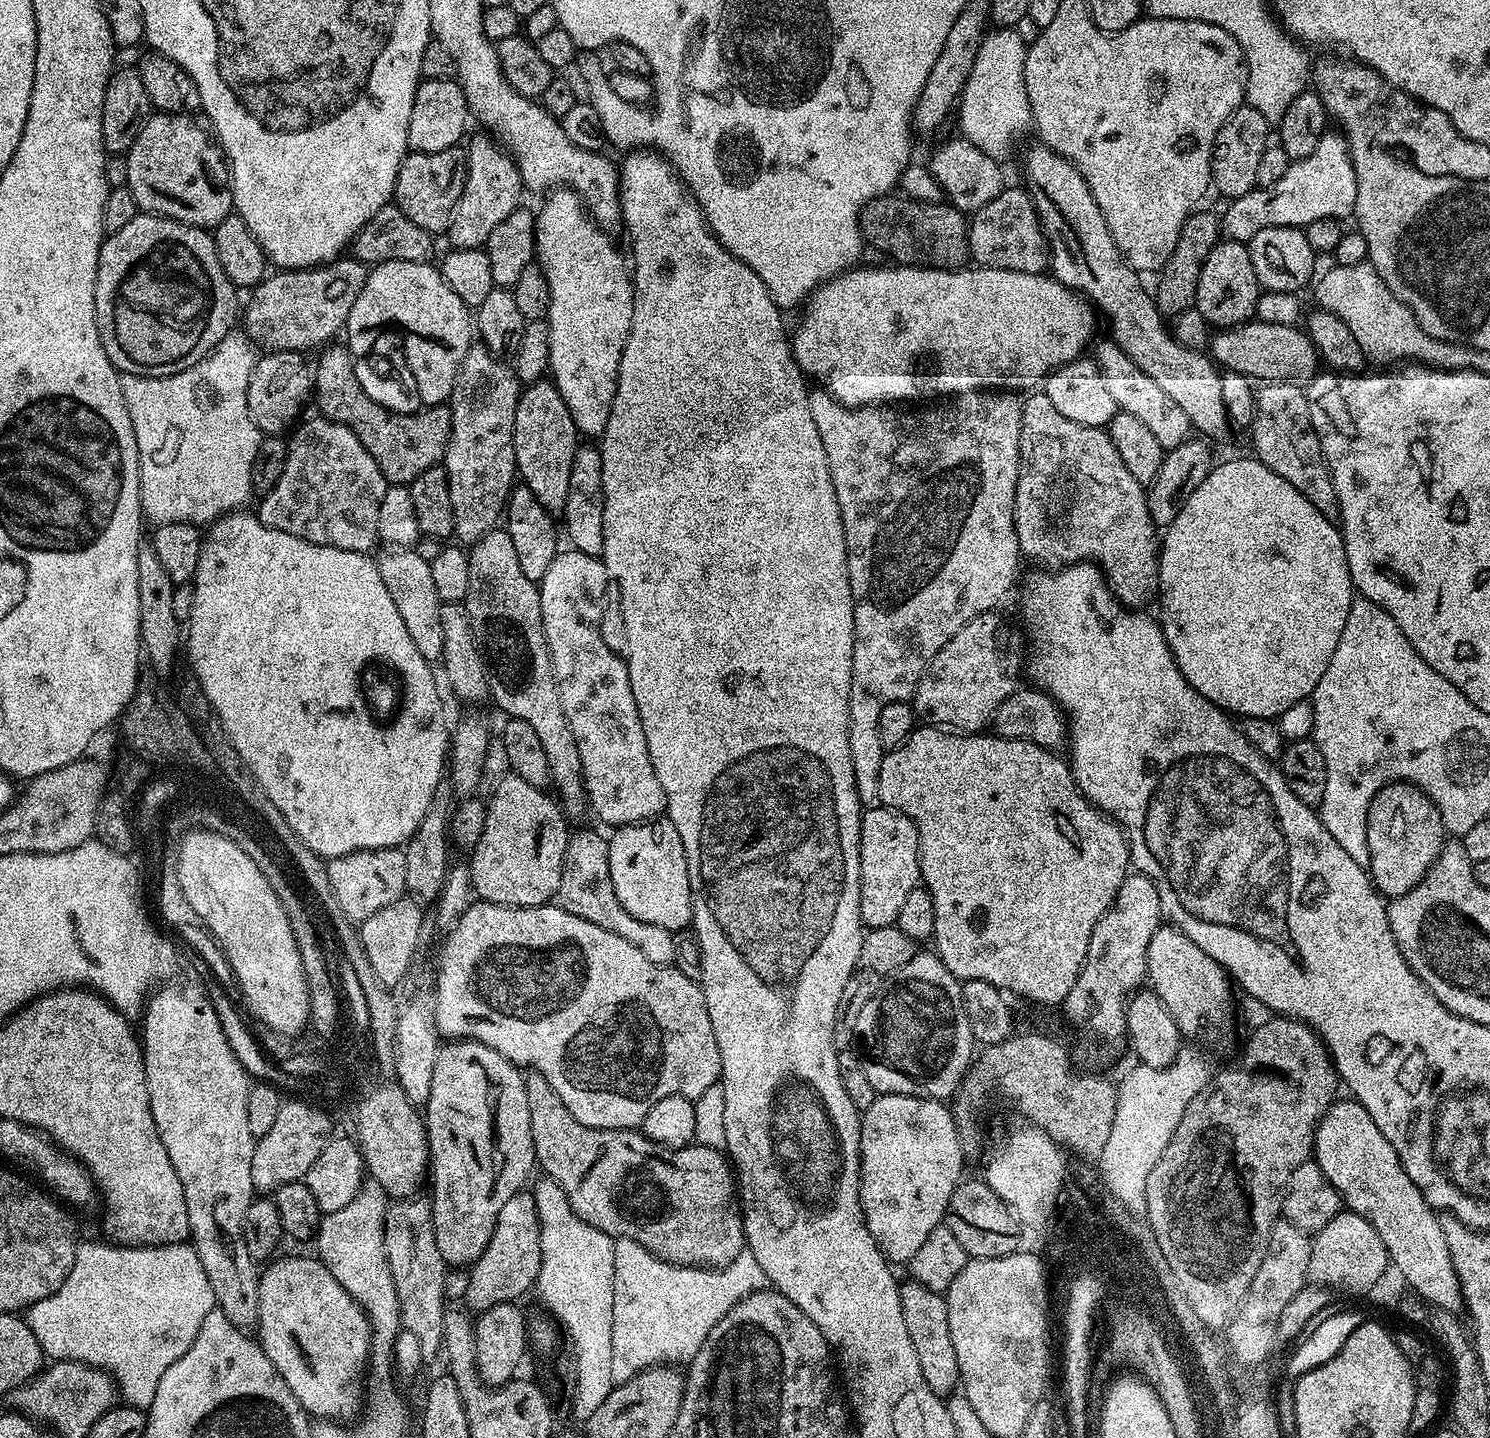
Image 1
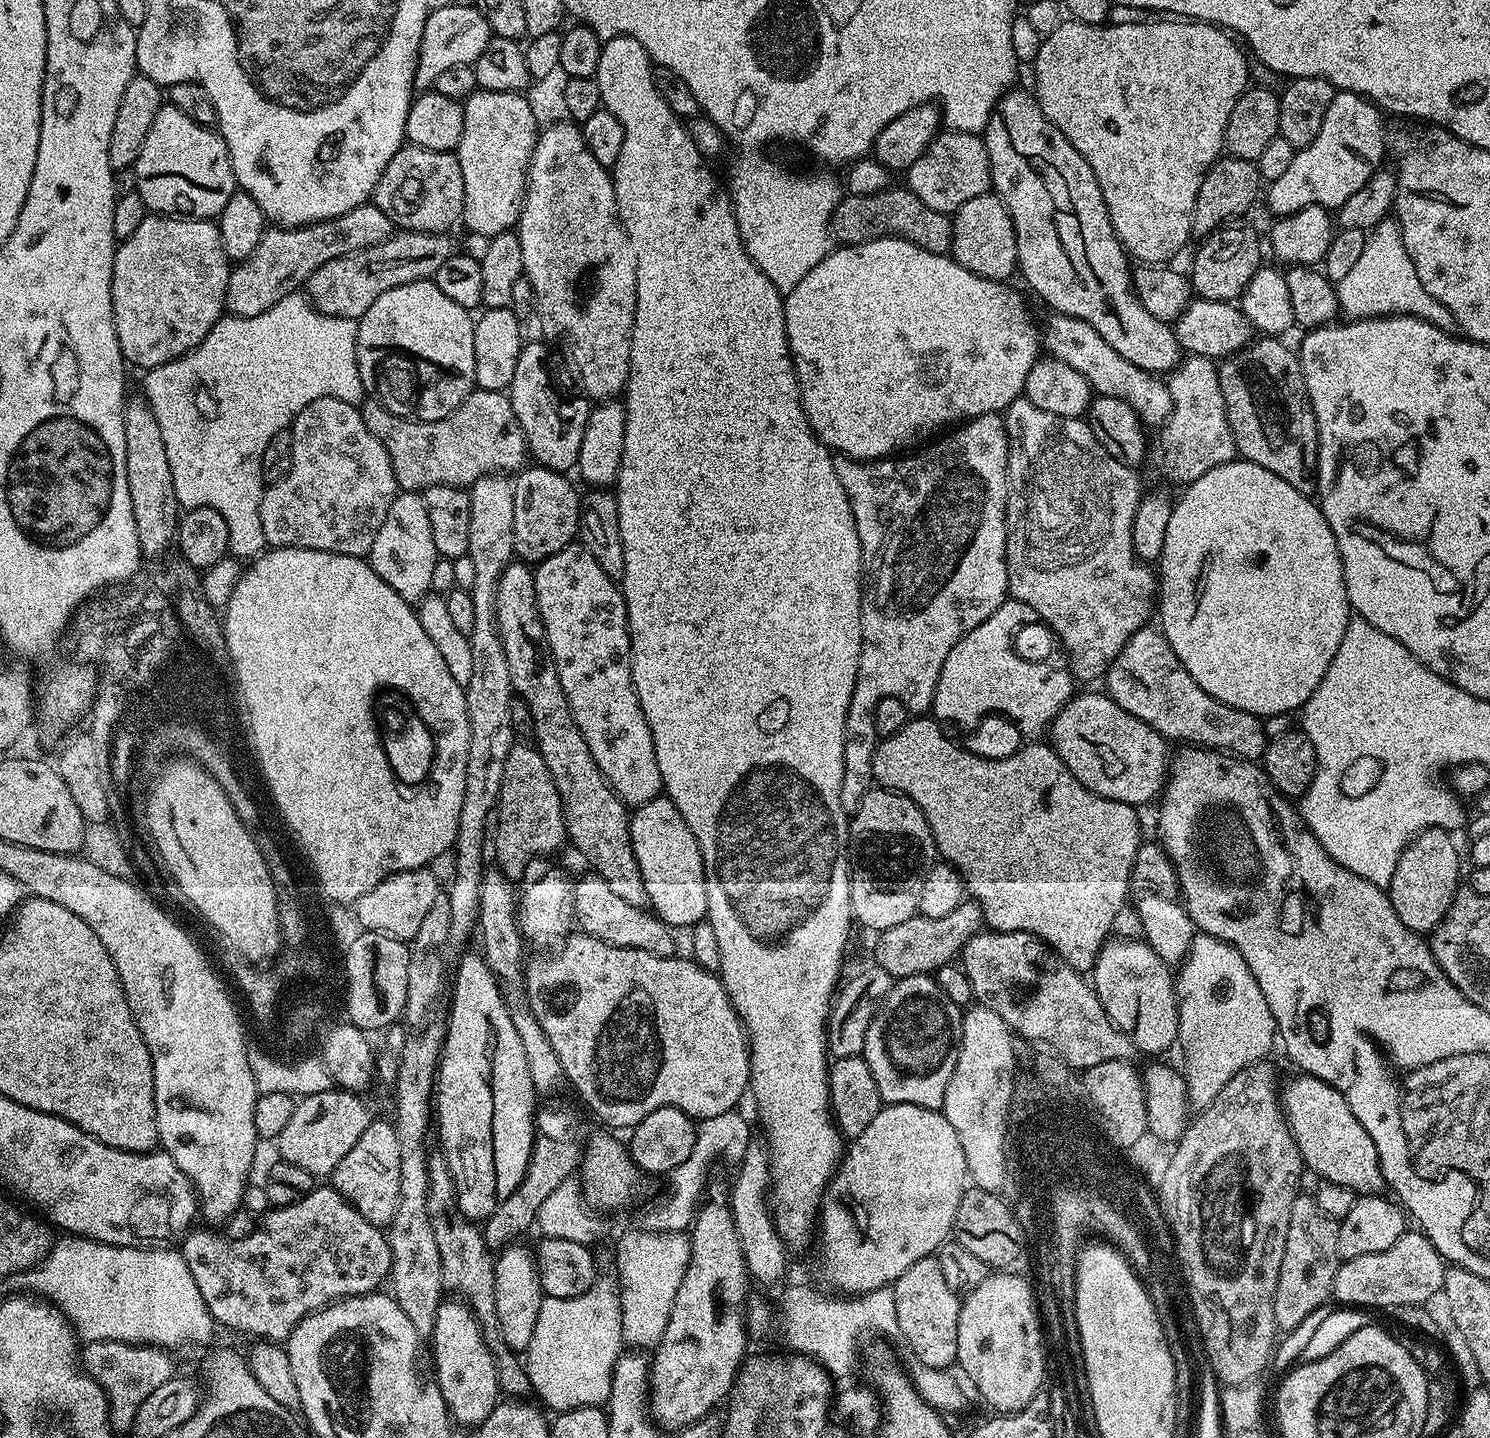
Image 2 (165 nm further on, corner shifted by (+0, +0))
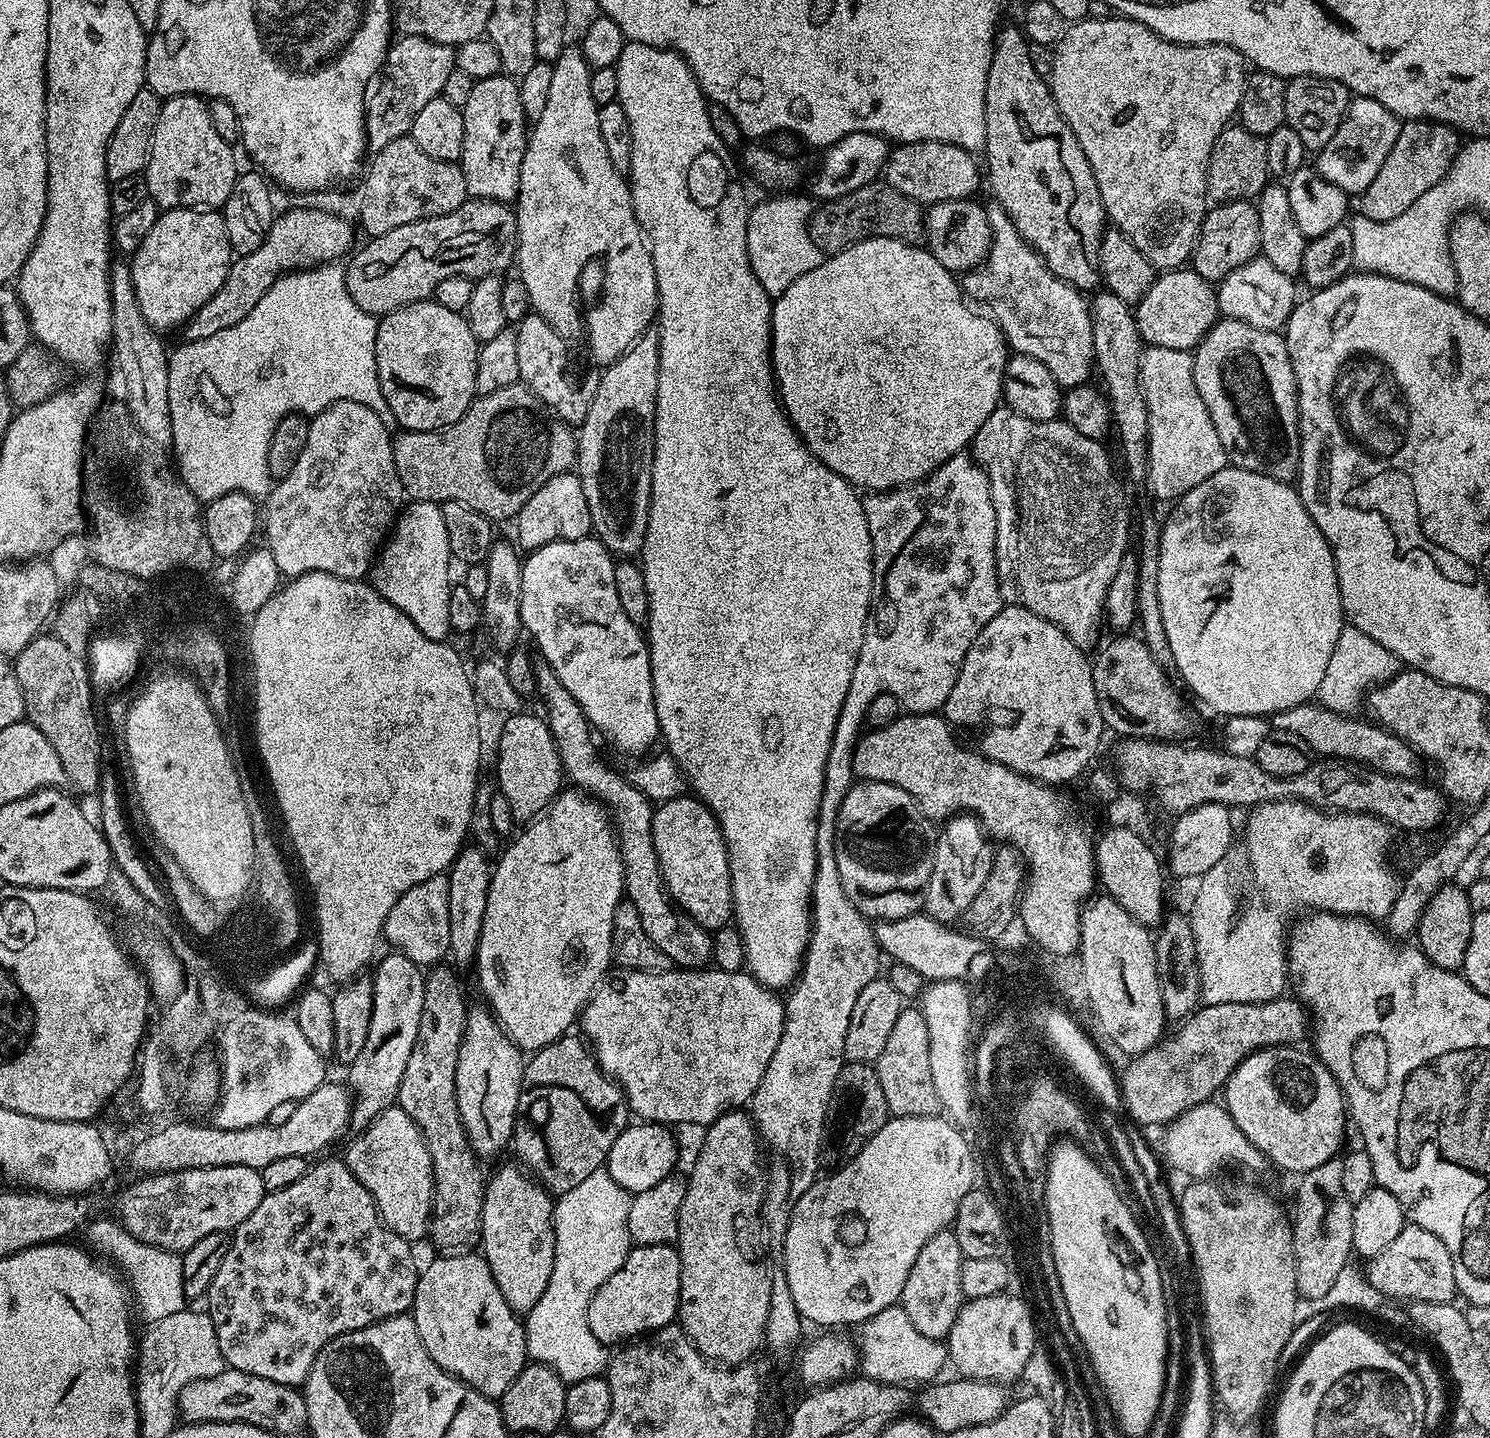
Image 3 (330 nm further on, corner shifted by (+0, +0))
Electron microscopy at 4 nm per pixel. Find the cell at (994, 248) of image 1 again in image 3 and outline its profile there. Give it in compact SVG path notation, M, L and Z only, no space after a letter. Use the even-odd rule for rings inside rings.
M975 199L947 200L931 205L924 213L926 247L946 270L953 274L971 272L984 263L992 245L992 227L985 205L975 204Z

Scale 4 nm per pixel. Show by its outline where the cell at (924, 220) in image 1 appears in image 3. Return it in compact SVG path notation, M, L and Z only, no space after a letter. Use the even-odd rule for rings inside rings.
M873 182L858 190L850 190L850 194L842 194L842 198L825 200L808 218L808 236L825 254L840 252L860 240L886 238L900 240L903 244L920 246L926 240L924 226L925 209L917 200L894 190L894 186L883 182Z

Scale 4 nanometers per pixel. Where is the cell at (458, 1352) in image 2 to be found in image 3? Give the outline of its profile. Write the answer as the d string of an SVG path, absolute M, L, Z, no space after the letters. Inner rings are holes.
M461 1250L455 1254L440 1254L437 1260L430 1261L425 1268L423 1265L410 1315L418 1326L418 1338L422 1338L422 1346L426 1346L430 1358L434 1358L442 1370L475 1392L499 1398L510 1382L518 1378L530 1357L521 1317L508 1305L506 1298L502 1298L502 1290L498 1290L498 1282L494 1282L494 1274L490 1274L490 1266L484 1261L483 1255L476 1253L475 1256L474 1253L472 1250Z

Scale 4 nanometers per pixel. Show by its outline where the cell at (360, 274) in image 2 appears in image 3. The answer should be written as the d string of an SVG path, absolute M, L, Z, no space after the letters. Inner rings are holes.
M469 198L462 206L458 206L458 210L450 210L446 214L431 216L425 220L415 220L406 226L394 226L394 230L371 237L367 242L369 244L365 248L357 247L347 261L349 264L344 268L346 290L350 298L354 298L358 306L362 306L362 310L379 318L407 304L429 299L442 278L479 278L504 274L508 267L511 269L516 250L516 213L507 203L499 200Z

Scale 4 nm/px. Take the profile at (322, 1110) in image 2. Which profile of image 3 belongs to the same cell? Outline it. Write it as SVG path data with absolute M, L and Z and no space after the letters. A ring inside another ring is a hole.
M388 950L382 956L375 961L376 972L371 973L370 1034L358 1058L354 1058L354 1062L346 1068L346 1084L354 1097L350 1124L356 1130L367 1128L377 1114L397 1103L402 1074L406 1074L406 1062L410 1062L410 1050L414 1050L414 1042L418 1038L418 1022L422 1018L425 973L421 965L410 962L406 954L395 950Z

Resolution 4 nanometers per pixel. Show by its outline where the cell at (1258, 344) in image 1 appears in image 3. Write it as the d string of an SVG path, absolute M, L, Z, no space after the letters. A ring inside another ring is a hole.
M1181 266L1164 270L1134 306L1138 334L1145 345L1166 350L1192 352L1200 339L1216 325L1220 307L1216 301L1216 288L1203 280L1191 267Z

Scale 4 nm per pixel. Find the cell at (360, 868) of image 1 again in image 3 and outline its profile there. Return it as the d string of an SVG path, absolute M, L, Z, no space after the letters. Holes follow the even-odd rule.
M445 873L426 878L426 882L418 882L418 886L410 886L402 898L394 902L394 910L384 923L382 933L385 941L389 940L395 951L406 954L410 962L421 966L435 966L441 963L449 953L449 880Z

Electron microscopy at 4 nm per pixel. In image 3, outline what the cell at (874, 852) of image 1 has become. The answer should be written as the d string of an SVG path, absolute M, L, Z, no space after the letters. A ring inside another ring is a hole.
M853 783L836 819L836 858L838 874L850 902L869 921L883 922L915 916L924 907L924 888L934 870L934 850L938 828L914 802L906 790L889 784Z

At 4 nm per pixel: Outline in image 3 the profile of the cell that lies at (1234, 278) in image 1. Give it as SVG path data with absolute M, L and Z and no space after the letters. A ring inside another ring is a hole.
M1229 200L1209 207L1204 214L1200 235L1192 249L1190 267L1203 280L1219 282L1246 262L1257 259L1260 250L1260 227L1256 204L1246 200Z

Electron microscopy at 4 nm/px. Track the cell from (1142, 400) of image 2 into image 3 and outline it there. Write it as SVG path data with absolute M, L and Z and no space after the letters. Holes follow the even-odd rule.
M992 206L987 211L988 221L992 227L992 245L988 251L988 257L979 268L963 273L963 295L969 301L981 296L985 306L989 308L987 311L991 319L1000 327L1000 332L1008 341L1009 349L1022 356L1038 358L1038 362L1042 362L1042 366L1046 366L1046 370L1054 374L1061 389L1067 390L1079 384L1089 383L1091 376L1088 375L1093 375L1094 372L1095 350L1094 335L1091 333L1089 301L1085 293L1073 284L1058 278L1044 265L1044 259L1024 241L1022 234L1016 232L1014 222L1010 222L1003 208Z

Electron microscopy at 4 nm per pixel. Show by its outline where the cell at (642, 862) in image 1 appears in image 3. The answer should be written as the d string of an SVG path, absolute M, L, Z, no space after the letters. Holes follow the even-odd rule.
M692 794L657 803L652 814L652 842L669 896L695 924L709 930L725 927L733 919L728 851L709 808Z

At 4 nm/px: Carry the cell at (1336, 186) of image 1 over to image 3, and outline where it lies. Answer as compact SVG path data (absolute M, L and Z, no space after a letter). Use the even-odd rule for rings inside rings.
M1357 96L1349 99L1348 109L1342 118L1342 126L1338 126L1334 138L1319 149L1320 156L1314 161L1314 167L1326 182L1334 182L1349 194L1362 194L1374 182L1378 170L1389 163L1388 155L1394 150L1394 142L1398 142L1401 119L1395 116L1382 102L1374 102L1374 98Z

